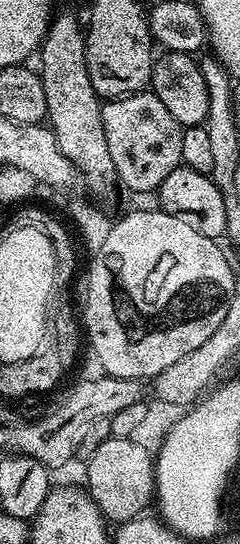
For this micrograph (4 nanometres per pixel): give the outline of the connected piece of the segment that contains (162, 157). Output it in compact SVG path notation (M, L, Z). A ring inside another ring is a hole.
M152 91L133 93L127 97L116 97L107 100L102 107L102 118L104 119L104 139L108 139L108 155L112 155L114 172L117 180L122 181L134 193L153 194L172 175L172 171L182 164L180 155L180 139L182 138L183 126L172 119L172 114L165 109L164 103L156 99Z

